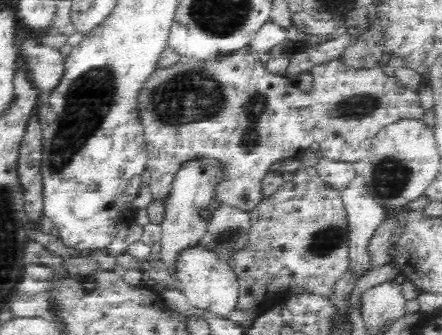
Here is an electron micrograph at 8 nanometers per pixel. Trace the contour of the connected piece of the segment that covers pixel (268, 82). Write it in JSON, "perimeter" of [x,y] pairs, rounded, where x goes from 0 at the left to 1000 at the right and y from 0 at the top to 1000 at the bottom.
{"perimeter":[[[561,134],[511,167],[434,182],[419,215],[410,206],[396,218],[396,200],[382,206],[382,224],[373,224],[373,206],[346,212],[314,284],[344,594],[382,594],[405,510],[432,481],[473,475],[493,490],[502,528],[484,552],[484,588],[500,606],[566,633],[597,591],[590,552],[622,487],[654,472],[676,475],[701,448],[706,427],[717,424],[738,475],[808,493],[835,472],[844,415],[862,385],[907,355],[952,355],[962,337],[943,272],[912,257],[894,227],[876,227],[862,197],[842,209],[803,206],[787,203],[769,176],[749,179],[715,194],[704,224],[704,272],[681,272],[649,227],[609,218],[600,170]]]}

